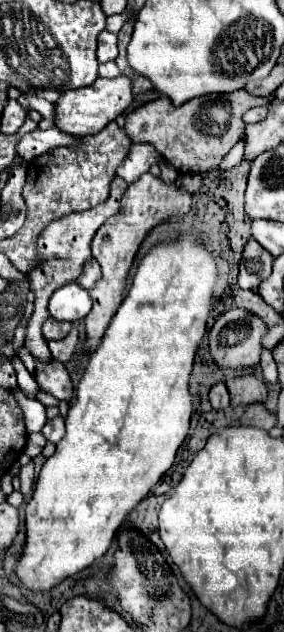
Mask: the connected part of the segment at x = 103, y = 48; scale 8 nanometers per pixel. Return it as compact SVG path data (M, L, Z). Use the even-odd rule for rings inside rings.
M102 31L98 35L98 51L96 51L96 57L100 63L106 63L106 61L114 61L118 55L118 47L116 47L116 35L110 33L110 31Z

